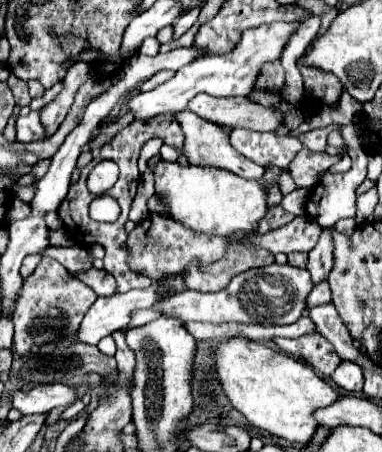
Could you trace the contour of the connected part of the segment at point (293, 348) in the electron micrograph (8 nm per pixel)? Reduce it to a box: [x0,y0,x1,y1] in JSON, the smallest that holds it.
[272,333,340,377]

